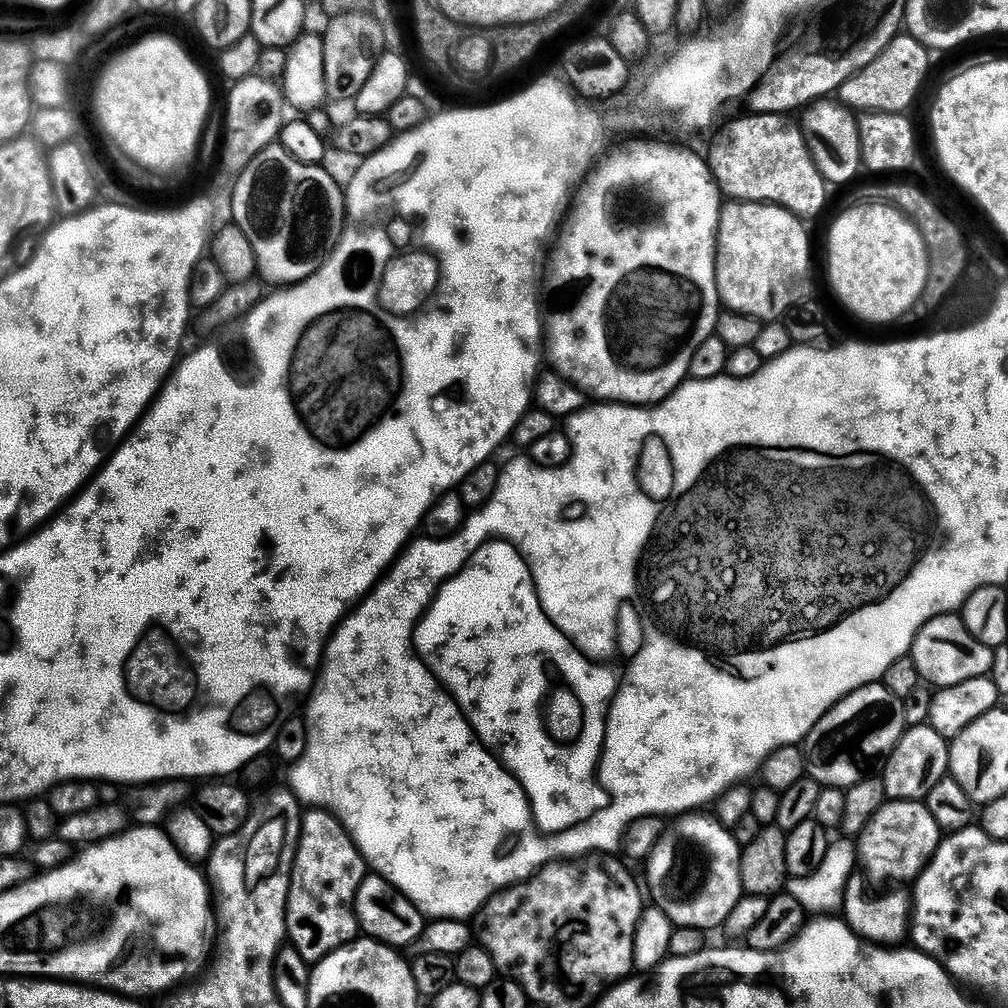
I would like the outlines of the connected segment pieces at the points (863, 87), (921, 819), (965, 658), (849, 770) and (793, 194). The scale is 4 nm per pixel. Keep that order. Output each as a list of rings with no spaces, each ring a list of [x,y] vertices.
[[[907,34],[893,35],[890,46],[870,62],[858,74],[854,74],[840,88],[838,93],[839,103],[849,110],[855,110],[860,114],[869,112],[895,112],[907,113],[908,107],[916,100],[924,79],[928,76],[929,49],[922,42],[918,42]]]
[[[894,800],[888,803],[885,803],[884,806],[877,810],[875,814],[873,814],[873,818],[869,821],[868,825],[865,826],[864,831],[861,832],[858,836],[858,864],[862,869],[864,867],[863,875],[867,877],[869,881],[873,880],[876,884],[892,884],[888,886],[900,886],[903,880],[908,880],[908,882],[915,881],[916,877],[920,875],[921,872],[924,871],[925,868],[928,867],[928,862],[931,860],[933,854],[936,852],[936,849],[940,847],[940,842],[942,839],[942,833],[940,827],[938,826],[938,822],[934,822],[934,814],[930,814],[930,810],[928,809],[927,803],[917,802],[914,800]]]
[[[956,614],[935,616],[930,622],[926,622],[926,626],[922,626],[922,630],[912,643],[910,655],[914,666],[918,666],[921,681],[937,689],[958,686],[958,682],[989,675],[996,657],[993,649],[978,642],[978,638],[974,638],[970,630],[966,630],[963,619]]]
[[[883,683],[865,684],[839,700],[810,730],[802,744],[807,775],[825,788],[852,788],[865,779],[864,767],[871,760],[887,758],[908,727],[904,701],[890,694]]]
[[[747,114],[741,120],[728,124],[716,136],[712,149],[706,152],[708,168],[712,179],[720,187],[721,193],[729,201],[745,204],[776,204],[798,217],[816,216],[828,204],[830,185],[818,170],[808,144],[804,141],[803,131],[791,124],[791,119],[780,114]]]

